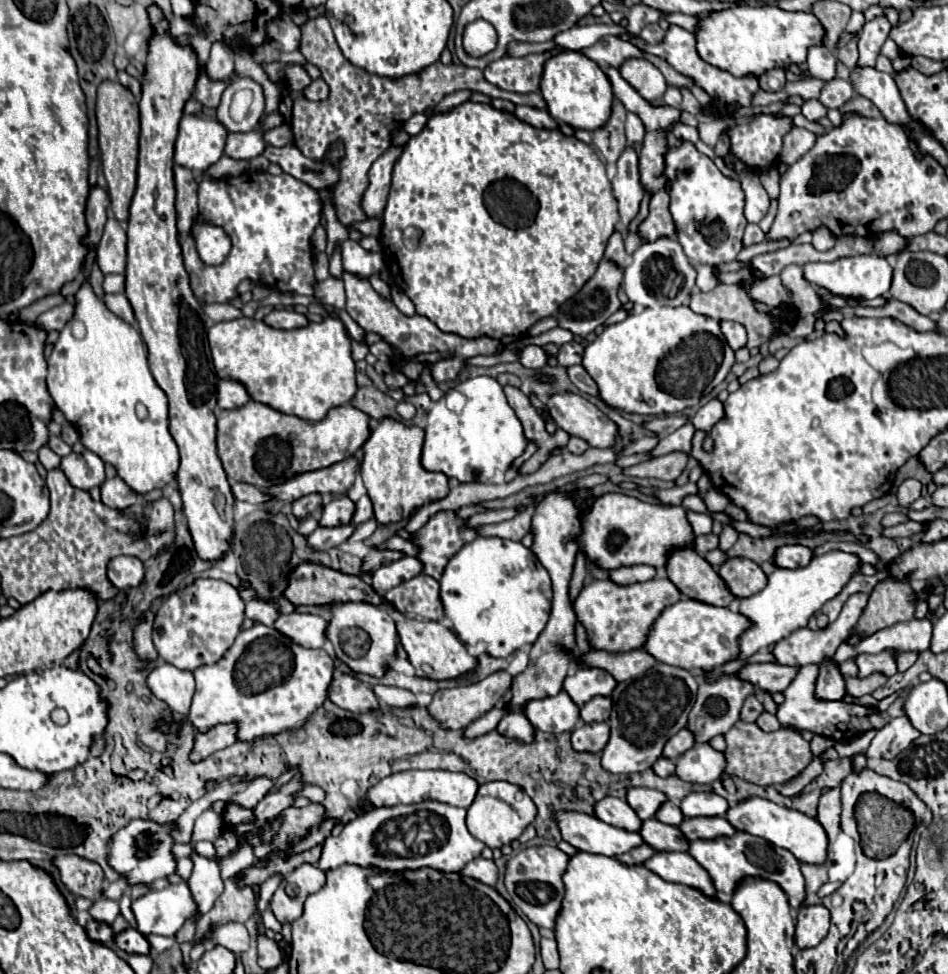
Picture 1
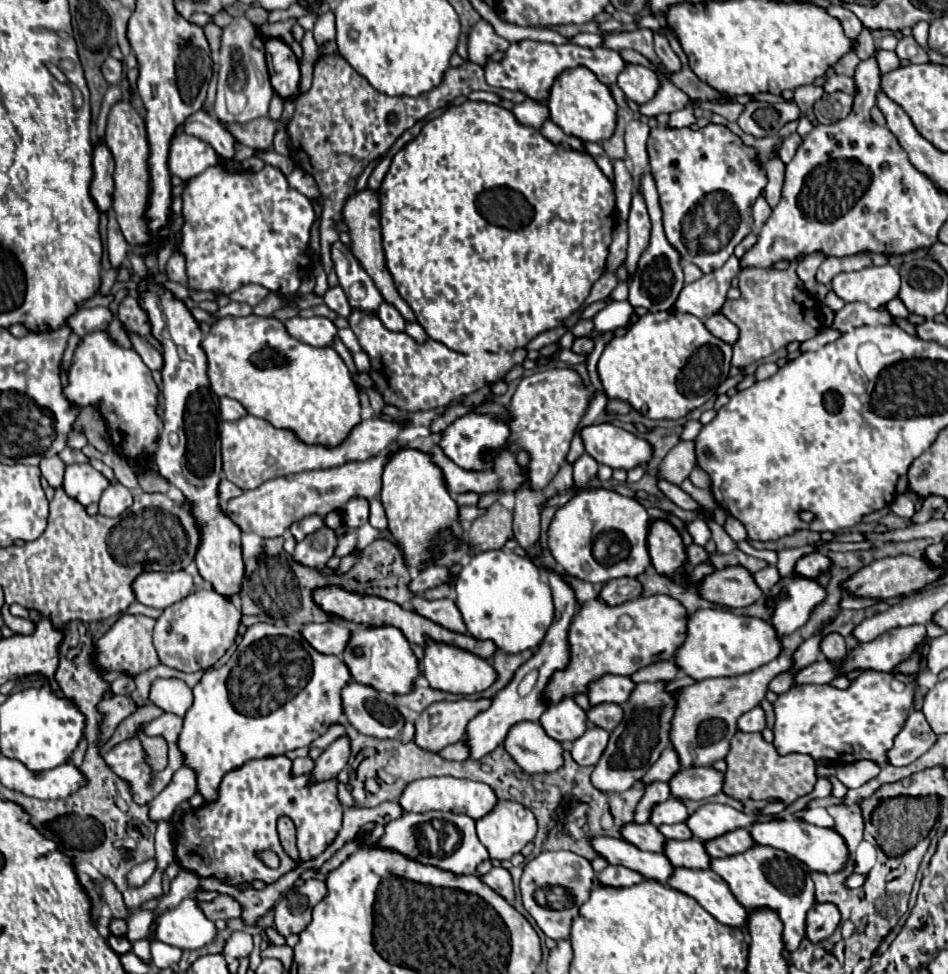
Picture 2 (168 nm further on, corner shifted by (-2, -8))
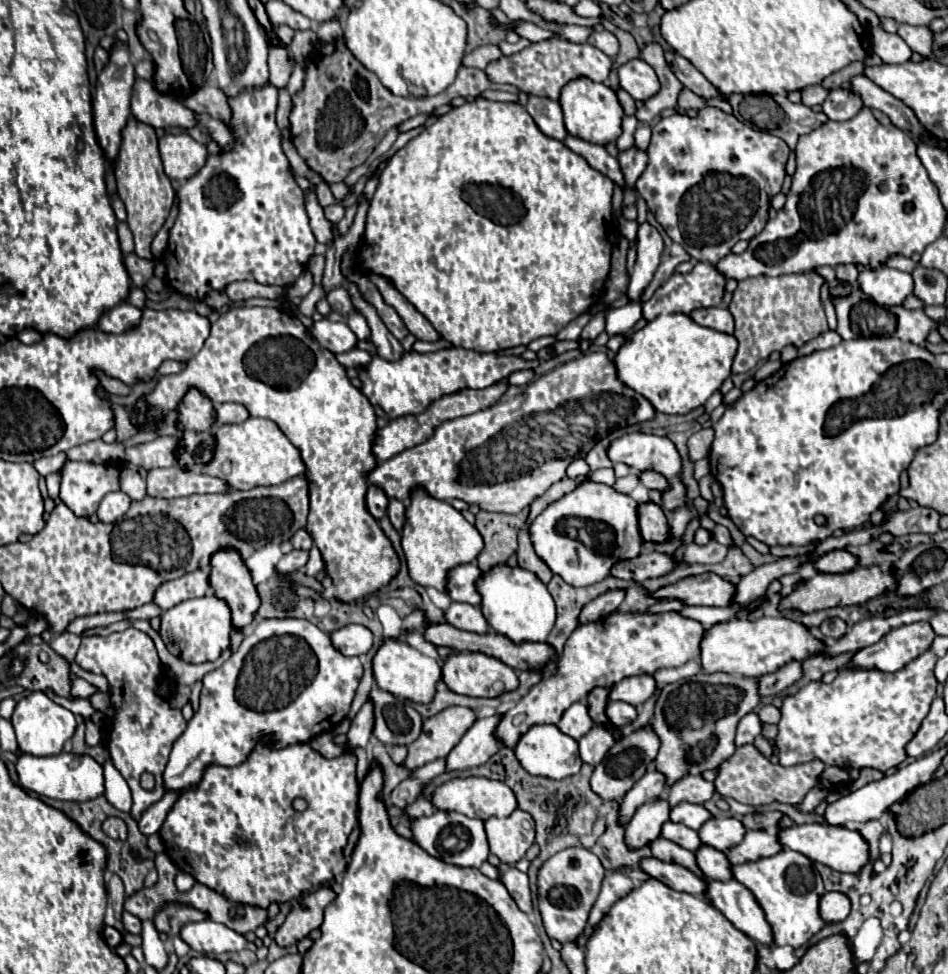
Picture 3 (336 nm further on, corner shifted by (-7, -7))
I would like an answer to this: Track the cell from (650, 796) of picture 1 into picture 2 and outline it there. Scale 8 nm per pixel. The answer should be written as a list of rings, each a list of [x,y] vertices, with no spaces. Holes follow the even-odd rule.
[[[667,799],[663,803],[657,803],[653,809],[651,809],[651,823],[653,825],[663,825],[663,823],[679,823],[679,821],[685,821],[689,817],[685,805],[681,799]]]

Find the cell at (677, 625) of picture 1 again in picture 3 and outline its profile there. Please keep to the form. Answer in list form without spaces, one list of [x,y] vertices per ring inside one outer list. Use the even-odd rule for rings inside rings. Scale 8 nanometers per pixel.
[[[762,616],[756,622],[746,618],[734,618],[728,622],[714,624],[700,644],[702,648],[702,670],[704,672],[726,672],[740,674],[746,678],[760,678],[768,672],[776,672],[788,662],[804,662],[824,650],[824,642],[810,634],[810,630],[790,618]]]

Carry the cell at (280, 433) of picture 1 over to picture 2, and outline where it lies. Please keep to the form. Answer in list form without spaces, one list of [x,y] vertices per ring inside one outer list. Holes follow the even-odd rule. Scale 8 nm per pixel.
[[[245,415],[243,419],[221,423],[223,473],[239,489],[247,491],[281,475],[291,475],[311,469],[331,469],[349,461],[365,461],[383,451],[397,437],[401,429],[403,427],[399,423],[383,419],[363,419],[359,425],[351,429],[351,433],[341,445],[325,447],[325,445],[307,445],[289,429],[275,429],[269,421],[261,417]]]

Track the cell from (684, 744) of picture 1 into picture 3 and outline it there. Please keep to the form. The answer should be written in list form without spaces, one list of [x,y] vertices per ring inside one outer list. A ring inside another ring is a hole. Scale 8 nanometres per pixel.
[[[646,772],[644,778],[640,778],[640,782],[636,782],[636,786],[632,786],[632,790],[628,790],[628,794],[624,796],[624,800],[620,802],[620,826],[626,826],[634,812],[644,804],[644,802],[654,802],[662,792],[664,792],[666,780],[660,772]]]

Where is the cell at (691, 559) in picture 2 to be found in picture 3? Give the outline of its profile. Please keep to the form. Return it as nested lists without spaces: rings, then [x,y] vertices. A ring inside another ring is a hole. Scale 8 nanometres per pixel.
[[[642,552],[636,558],[630,560],[620,560],[616,566],[612,566],[610,574],[622,580],[634,580],[634,582],[644,582],[648,578],[664,576],[676,566],[670,554],[660,554],[660,552]]]

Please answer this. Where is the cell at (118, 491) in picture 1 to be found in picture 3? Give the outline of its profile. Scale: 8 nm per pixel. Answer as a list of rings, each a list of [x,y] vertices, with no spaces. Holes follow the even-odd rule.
[[[110,492],[104,496],[104,500],[100,502],[100,508],[96,512],[98,520],[104,524],[114,524],[118,522],[130,508],[130,498],[124,492]]]

